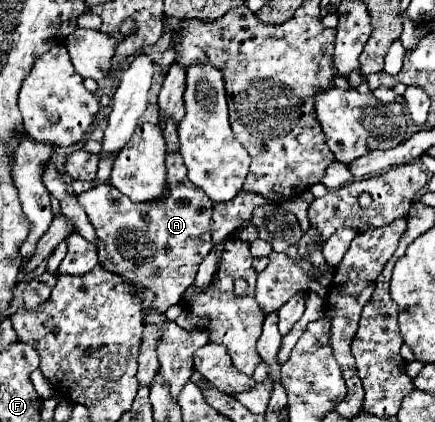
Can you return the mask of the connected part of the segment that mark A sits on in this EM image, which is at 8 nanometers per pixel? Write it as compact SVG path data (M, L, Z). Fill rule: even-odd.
M178 151L166 153L166 195L162 199L146 201L146 203L134 203L128 197L124 197L118 189L112 185L96 185L90 191L84 191L76 195L80 207L86 211L92 227L96 229L98 241L100 241L100 263L112 261L116 265L116 273L124 273L124 277L132 277L132 281L140 281L148 289L148 305L154 309L160 309L162 313L178 303L186 291L194 283L198 265L202 257L210 251L212 247L212 237L210 237L210 217L212 217L212 207L214 201L196 185L186 175L186 165L184 159Z

